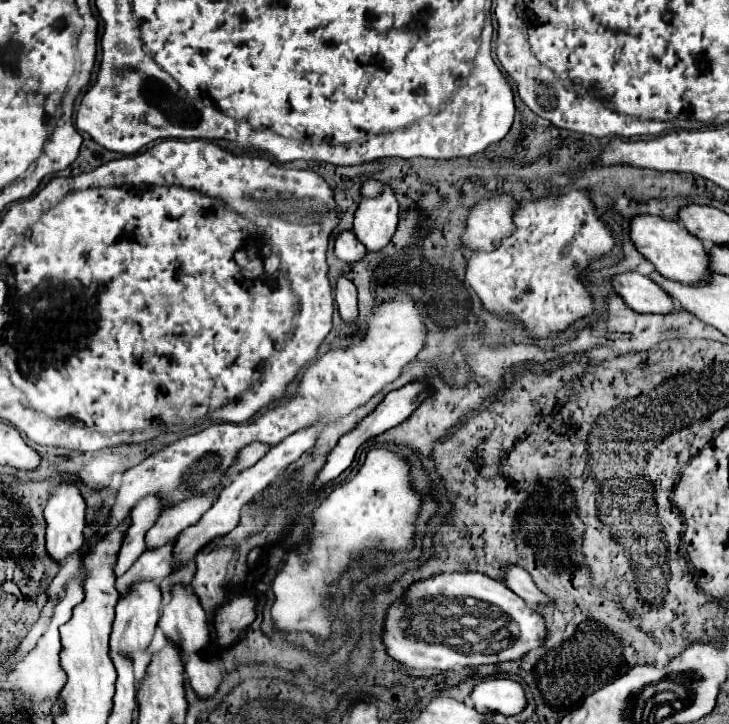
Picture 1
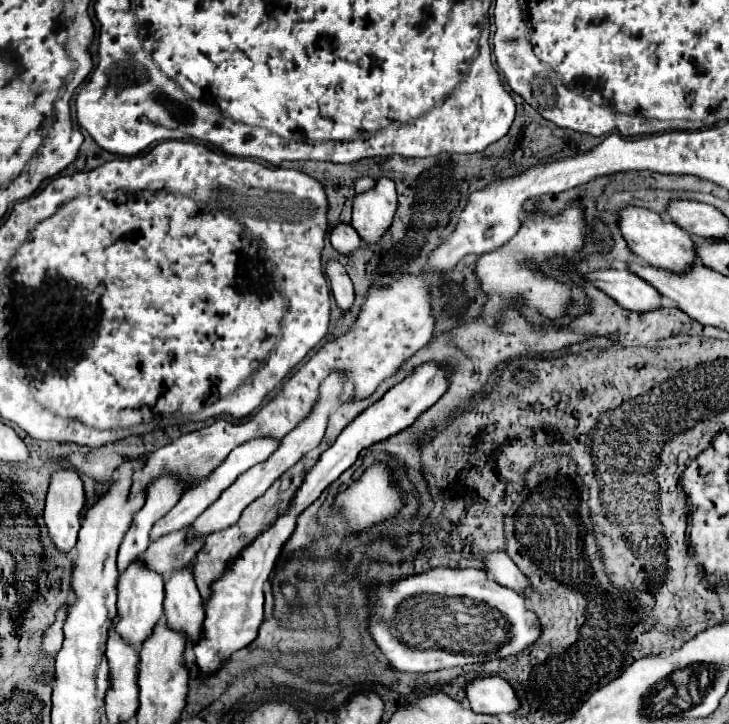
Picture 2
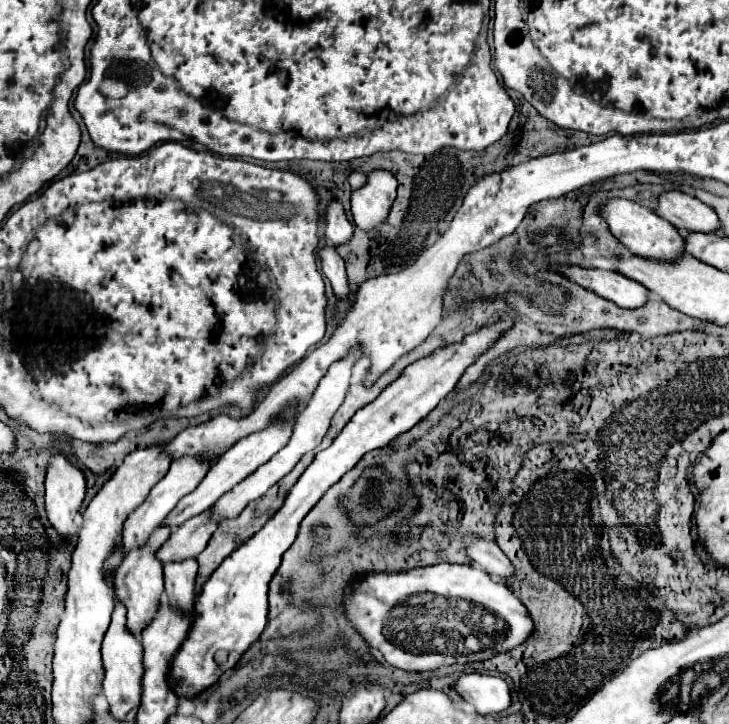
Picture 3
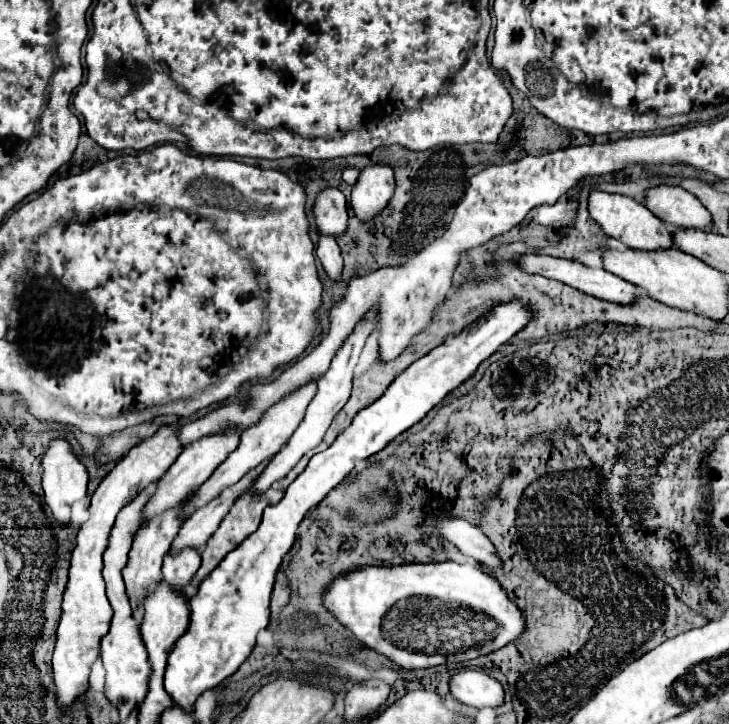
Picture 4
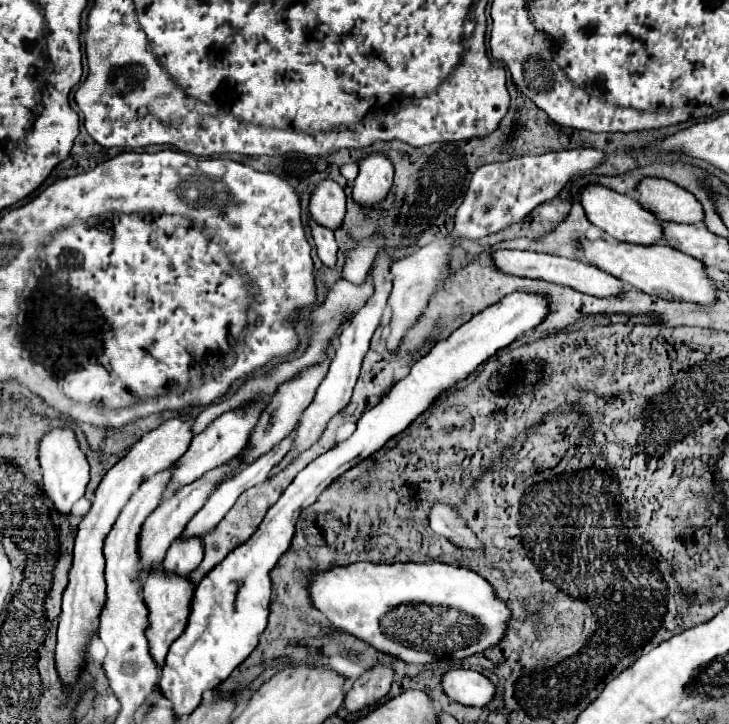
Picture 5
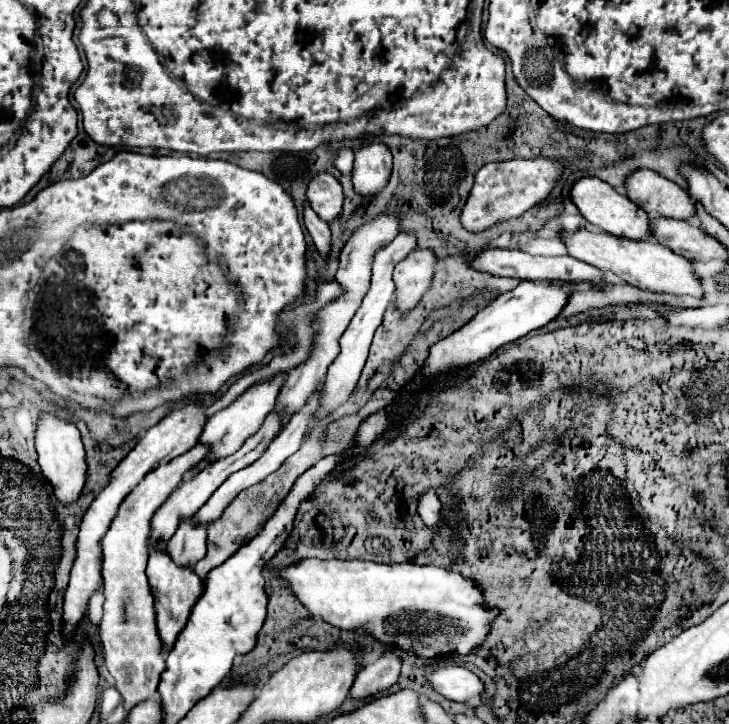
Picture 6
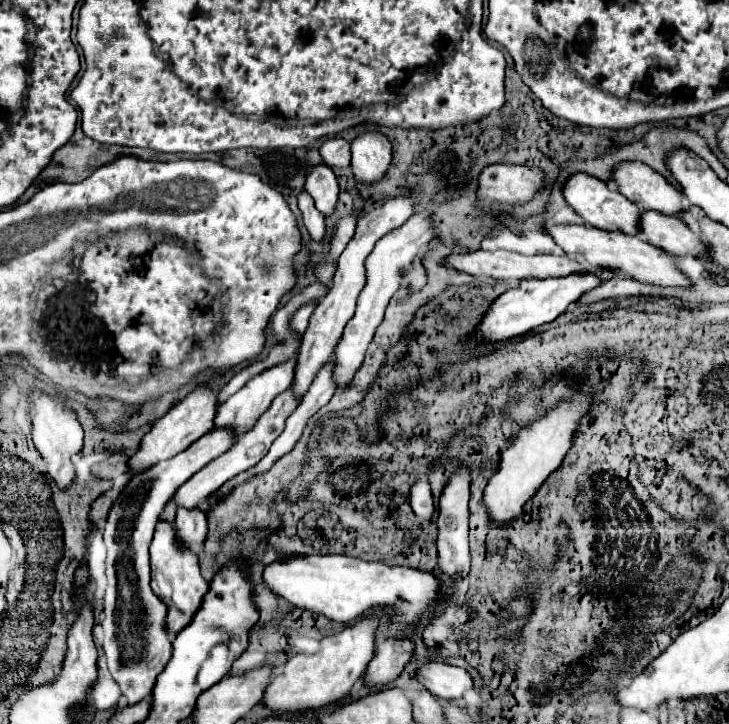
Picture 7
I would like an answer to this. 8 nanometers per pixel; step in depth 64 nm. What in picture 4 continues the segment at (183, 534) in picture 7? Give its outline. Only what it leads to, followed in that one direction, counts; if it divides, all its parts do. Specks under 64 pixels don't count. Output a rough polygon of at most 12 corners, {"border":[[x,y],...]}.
{"border":[[186,548],[164,556],[164,582],[186,594],[200,554]]}

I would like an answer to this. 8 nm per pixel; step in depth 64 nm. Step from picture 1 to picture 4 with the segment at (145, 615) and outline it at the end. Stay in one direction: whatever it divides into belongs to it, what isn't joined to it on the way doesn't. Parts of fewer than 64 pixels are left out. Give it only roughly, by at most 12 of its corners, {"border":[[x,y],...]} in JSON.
{"border":[[182,506],[136,536],[122,570],[134,618],[162,582],[162,558],[182,526]]}

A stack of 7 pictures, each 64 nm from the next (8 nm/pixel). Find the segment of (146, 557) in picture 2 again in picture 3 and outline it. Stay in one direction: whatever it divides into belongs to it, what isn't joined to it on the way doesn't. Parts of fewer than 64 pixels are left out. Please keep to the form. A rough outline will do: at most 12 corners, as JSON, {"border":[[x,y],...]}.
{"border":[[194,516],[156,550],[160,564],[196,558],[218,524]]}

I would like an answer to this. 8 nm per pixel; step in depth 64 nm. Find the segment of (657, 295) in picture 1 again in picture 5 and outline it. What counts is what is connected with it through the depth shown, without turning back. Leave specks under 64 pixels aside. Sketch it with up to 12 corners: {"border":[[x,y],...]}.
{"border":[[494,252],[506,274],[556,282],[598,298],[626,292],[618,278],[570,258]]}

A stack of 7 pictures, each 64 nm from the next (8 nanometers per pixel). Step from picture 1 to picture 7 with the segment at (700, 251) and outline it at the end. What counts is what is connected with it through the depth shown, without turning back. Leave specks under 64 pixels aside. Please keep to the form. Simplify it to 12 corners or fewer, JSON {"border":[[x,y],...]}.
{"border":[[574,174],[566,202],[600,230],[638,234],[640,210],[606,182]]}

